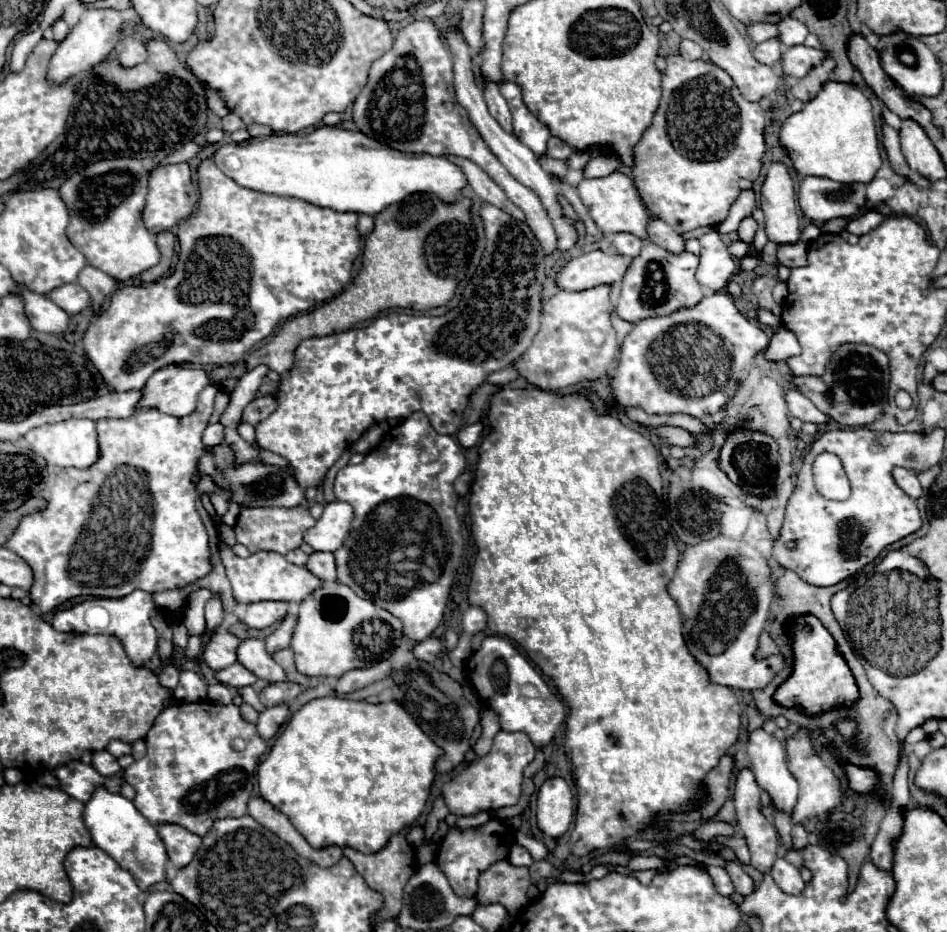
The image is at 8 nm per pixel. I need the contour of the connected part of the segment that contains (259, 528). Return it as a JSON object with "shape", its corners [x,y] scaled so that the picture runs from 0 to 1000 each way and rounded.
{"shape":[[[313,543],[313,545],[256,545],[253,554],[249,558],[249,579],[258,584],[264,592],[275,590],[287,590],[294,594],[302,594],[310,588],[317,588],[321,582],[321,571],[332,564],[332,556],[327,554],[325,545]]]}

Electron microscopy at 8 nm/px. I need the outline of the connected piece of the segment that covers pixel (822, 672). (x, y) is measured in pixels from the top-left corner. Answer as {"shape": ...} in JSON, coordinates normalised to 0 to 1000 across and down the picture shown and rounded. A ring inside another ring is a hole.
{"shape":[[[845,659],[836,672],[828,672],[828,678],[836,691],[836,721],[819,738],[817,753],[828,760],[841,760],[849,768],[868,768],[879,760],[898,760],[908,749],[908,740],[904,727],[900,727],[900,719],[895,719],[895,710],[891,710],[891,702],[883,697],[883,687],[870,670],[857,659]],[[851,667],[857,672],[857,678],[849,676]]]}

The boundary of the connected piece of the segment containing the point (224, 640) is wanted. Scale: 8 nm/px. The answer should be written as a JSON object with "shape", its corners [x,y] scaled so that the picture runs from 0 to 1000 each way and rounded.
{"shape":[[[230,676],[226,678],[215,693],[213,706],[224,719],[234,719],[241,717],[243,712],[249,710],[249,697],[251,697],[253,685],[249,685],[241,676]]]}

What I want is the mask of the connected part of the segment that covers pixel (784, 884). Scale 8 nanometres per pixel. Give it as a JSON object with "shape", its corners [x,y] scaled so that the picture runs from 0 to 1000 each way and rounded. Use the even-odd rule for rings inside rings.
{"shape":[[[819,921],[813,940],[817,942],[819,951],[830,959],[845,959],[849,955],[849,944],[845,940],[845,933],[828,921]]]}

